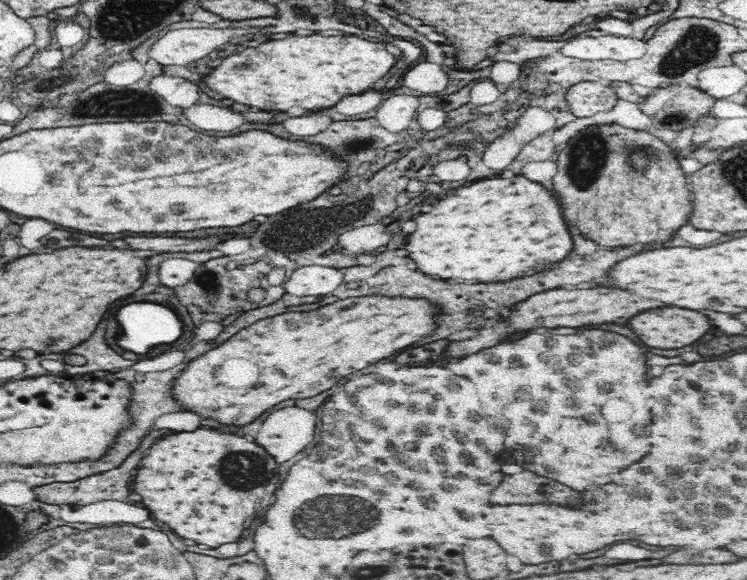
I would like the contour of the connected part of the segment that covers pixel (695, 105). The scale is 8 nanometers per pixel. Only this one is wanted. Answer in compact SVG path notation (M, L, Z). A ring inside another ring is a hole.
M671 84L657 88L639 105L657 129L668 129L679 135L694 128L700 116L707 116L715 101L698 86Z

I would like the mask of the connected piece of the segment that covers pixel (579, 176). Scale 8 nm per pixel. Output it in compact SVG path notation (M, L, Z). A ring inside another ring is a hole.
M617 124L588 126L582 133L572 136L569 143L558 152L557 158L555 163L558 174L554 176L554 186L562 202L562 212L572 226L576 226L586 238L594 240L600 246L616 248L664 242L670 240L678 228L686 226L692 216L688 176L681 169L674 151L659 137L646 131L636 131ZM624 144L628 144L630 150L647 148L649 160L643 172L632 168L634 176L628 176L628 168L624 166L631 166L631 161L624 162Z

